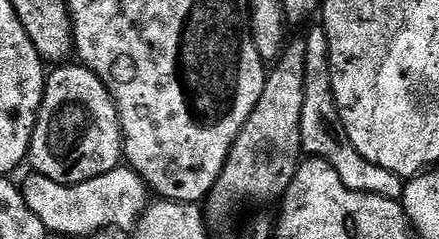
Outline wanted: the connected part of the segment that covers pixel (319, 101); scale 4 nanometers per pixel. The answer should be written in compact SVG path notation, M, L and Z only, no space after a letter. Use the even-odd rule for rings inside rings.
M317 24L317 34L313 38L304 35L306 40L306 60L309 70L305 73L303 84L303 104L301 116L301 144L306 155L321 158L343 180L343 184L352 190L378 194L384 198L400 199L403 194L403 180L398 174L387 172L387 168L379 168L371 164L351 144L347 132L341 123L337 105L333 99L333 85L329 79L329 41L325 35L324 25Z

